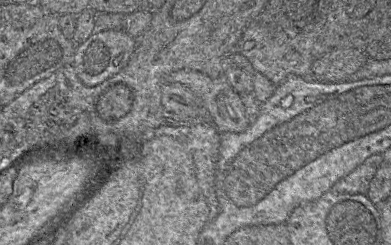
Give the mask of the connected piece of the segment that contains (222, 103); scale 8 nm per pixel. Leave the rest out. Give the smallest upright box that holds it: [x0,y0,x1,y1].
[164,70,249,133]

